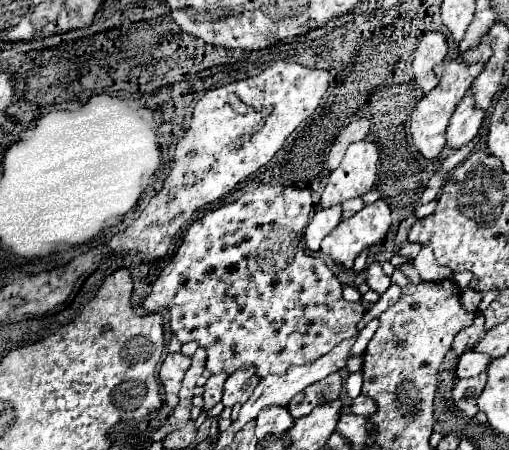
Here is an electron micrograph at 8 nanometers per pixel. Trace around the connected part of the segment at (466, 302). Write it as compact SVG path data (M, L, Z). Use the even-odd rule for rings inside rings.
M466 287L462 290L462 306L464 306L464 310L476 312L480 300L482 300L482 294L478 294L473 288Z

